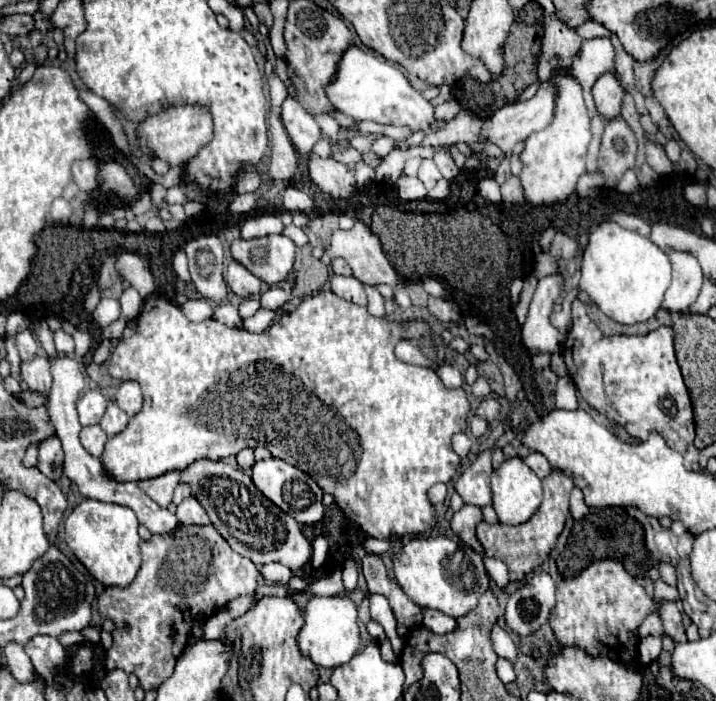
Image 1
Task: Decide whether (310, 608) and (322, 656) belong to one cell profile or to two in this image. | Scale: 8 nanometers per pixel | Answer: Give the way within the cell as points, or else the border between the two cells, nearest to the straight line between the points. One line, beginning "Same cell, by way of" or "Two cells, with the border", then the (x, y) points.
Same cell, by way of (322, 632)

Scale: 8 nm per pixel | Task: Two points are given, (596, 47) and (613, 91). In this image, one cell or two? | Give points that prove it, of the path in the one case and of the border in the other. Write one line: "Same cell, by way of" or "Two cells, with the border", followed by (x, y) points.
Two cells, with the border (596, 115), (596, 106), (592, 95), (593, 86), (595, 85), (595, 82), (603, 74), (606, 74), (607, 72), (614, 72)

